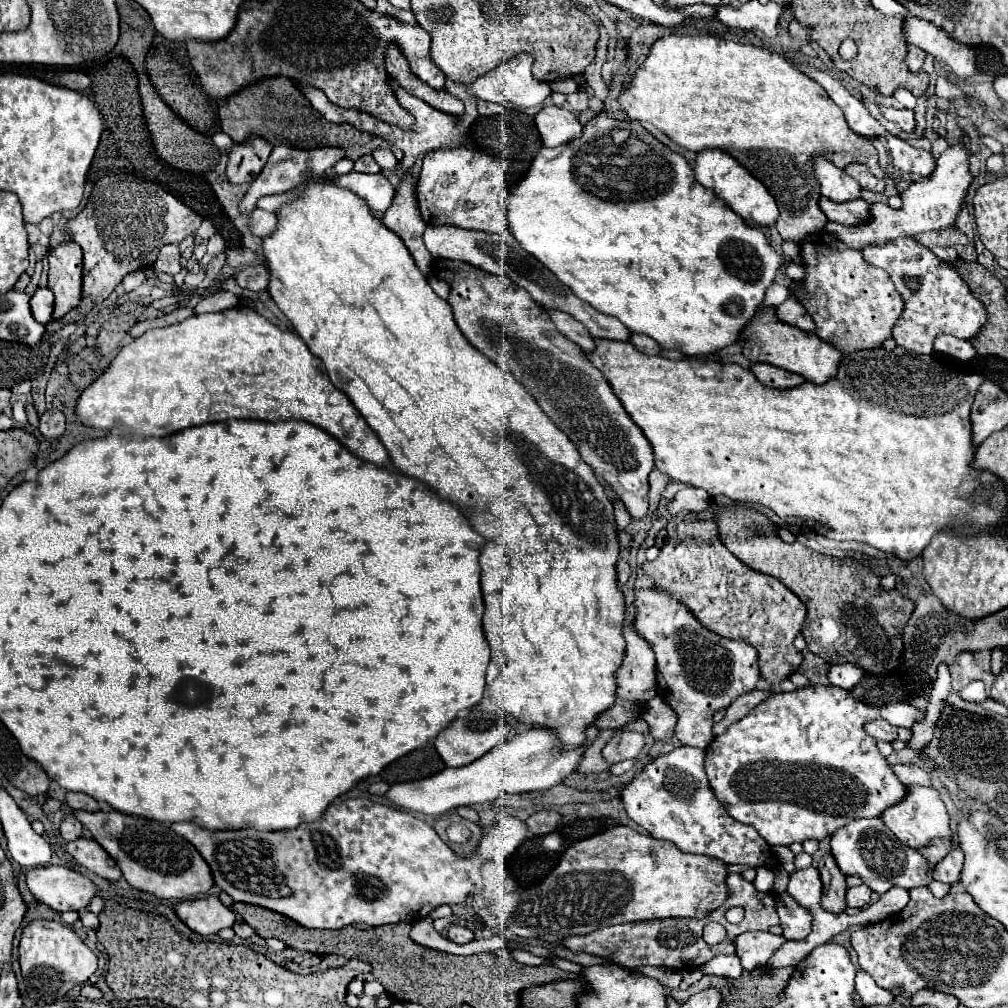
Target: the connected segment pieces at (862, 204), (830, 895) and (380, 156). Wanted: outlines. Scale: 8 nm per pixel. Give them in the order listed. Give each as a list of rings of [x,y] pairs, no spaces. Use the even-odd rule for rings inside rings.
[[[820,197],[818,205],[830,221],[836,221],[842,225],[856,225],[856,223],[864,223],[868,219],[868,203],[864,199],[836,203],[826,197]]]
[[[826,853],[820,863],[818,863],[818,871],[822,877],[822,907],[830,913],[842,913],[846,909],[846,883],[844,883],[844,873],[838,869],[838,865],[834,865],[834,857],[830,857],[830,853]]]
[[[376,149],[372,155],[374,155],[376,163],[380,165],[380,169],[394,169],[394,167],[396,167],[396,163],[398,163],[390,149]]]

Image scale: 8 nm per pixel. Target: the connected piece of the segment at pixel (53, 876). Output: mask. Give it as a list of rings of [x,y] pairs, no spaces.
[[[54,865],[30,869],[26,873],[26,885],[40,903],[58,913],[84,909],[96,893],[94,883],[86,875]]]

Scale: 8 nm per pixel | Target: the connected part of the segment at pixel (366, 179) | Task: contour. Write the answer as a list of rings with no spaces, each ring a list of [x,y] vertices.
[[[350,171],[346,175],[328,175],[328,179],[332,179],[336,185],[356,193],[358,197],[362,197],[376,215],[382,215],[392,203],[394,187],[384,177],[384,173],[370,175],[370,173]]]

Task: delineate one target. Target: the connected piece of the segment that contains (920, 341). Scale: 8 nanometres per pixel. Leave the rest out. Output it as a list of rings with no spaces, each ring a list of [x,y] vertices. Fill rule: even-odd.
[[[898,237],[886,245],[870,245],[862,249],[862,255],[868,261],[868,265],[884,269],[894,281],[898,293],[902,293],[904,311],[892,329],[892,337],[900,347],[916,353],[930,353],[936,335],[948,333],[958,339],[970,339],[986,323],[986,311],[982,303],[970,293],[968,285],[958,277],[952,265],[940,261],[934,253],[930,253],[912,237]],[[904,275],[916,275],[920,279],[918,291],[910,291],[904,285]]]

